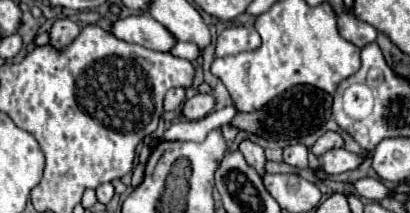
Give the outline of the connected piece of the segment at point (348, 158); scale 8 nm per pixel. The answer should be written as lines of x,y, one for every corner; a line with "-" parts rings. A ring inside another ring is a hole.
346,148
328,150
328,152
320,158
322,168
324,168
330,176
342,174
342,172
348,172
348,170
356,170
364,160
366,160
366,154
354,154
354,152
348,152

